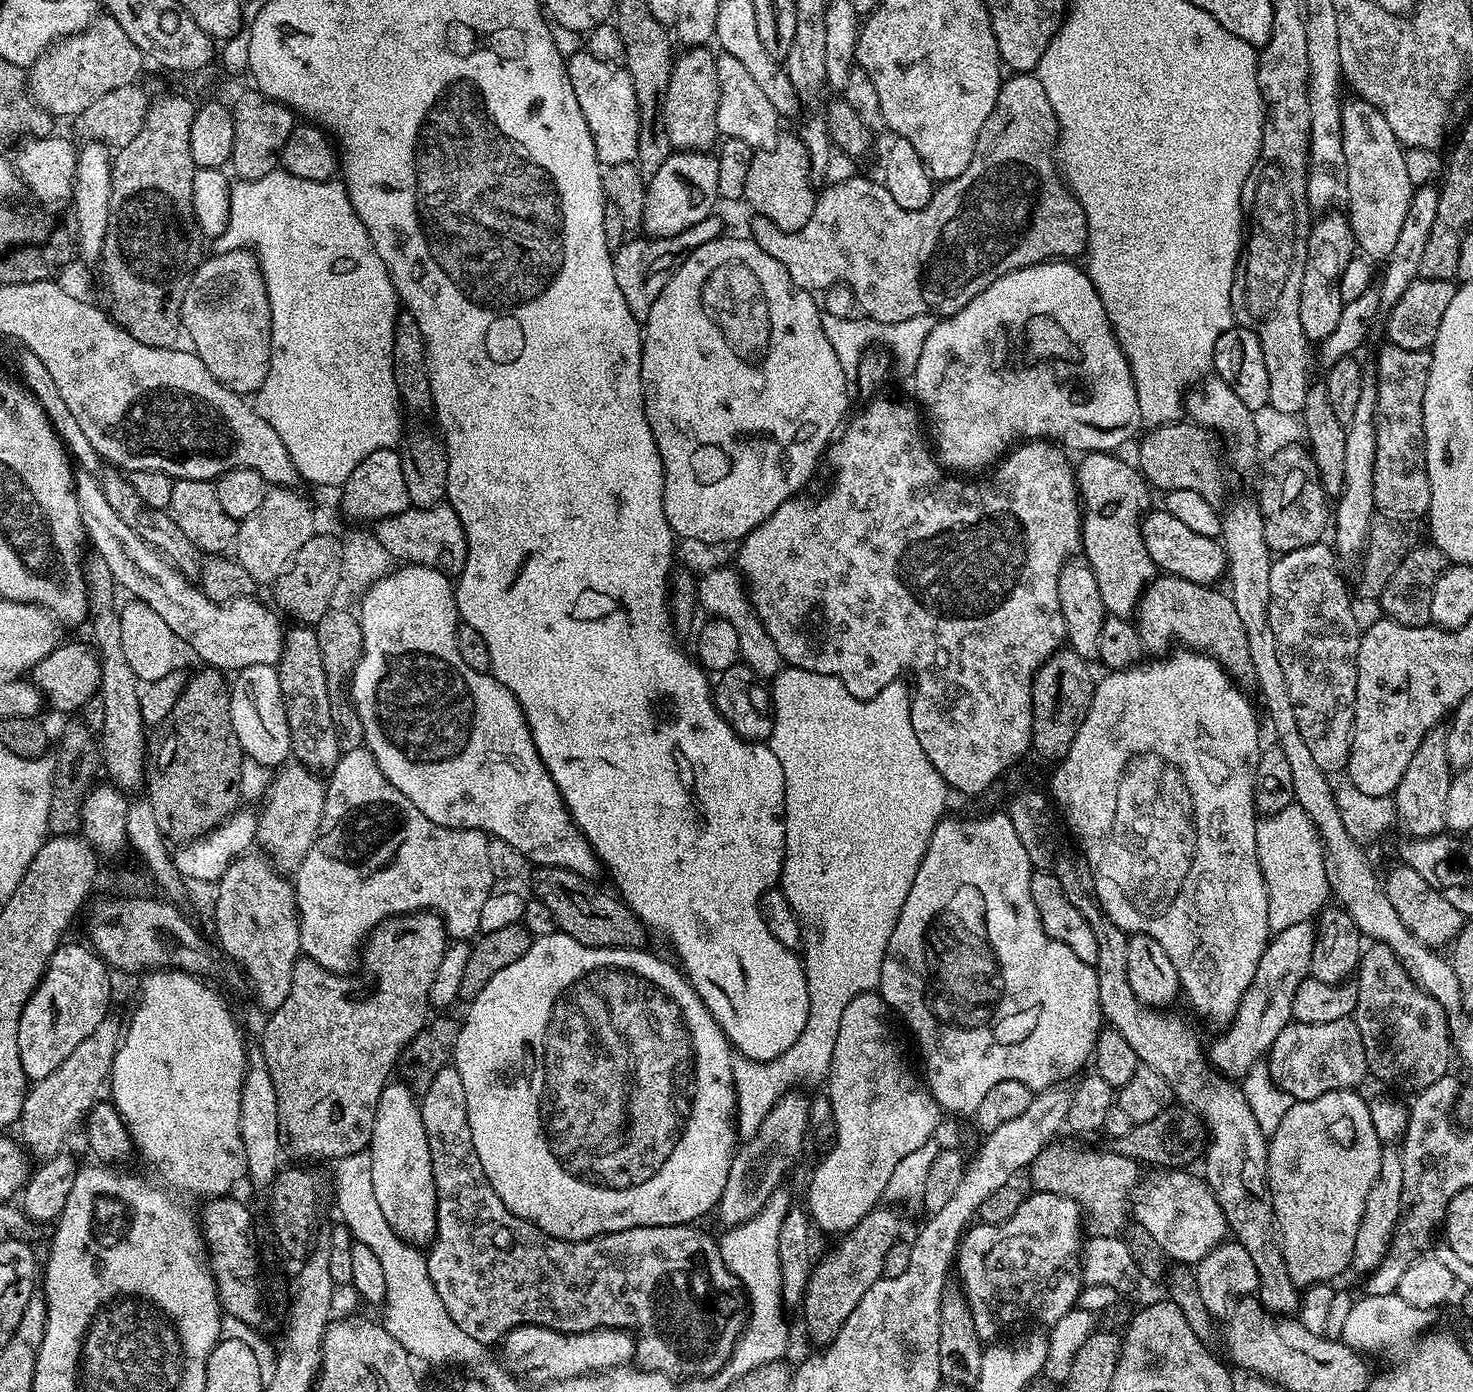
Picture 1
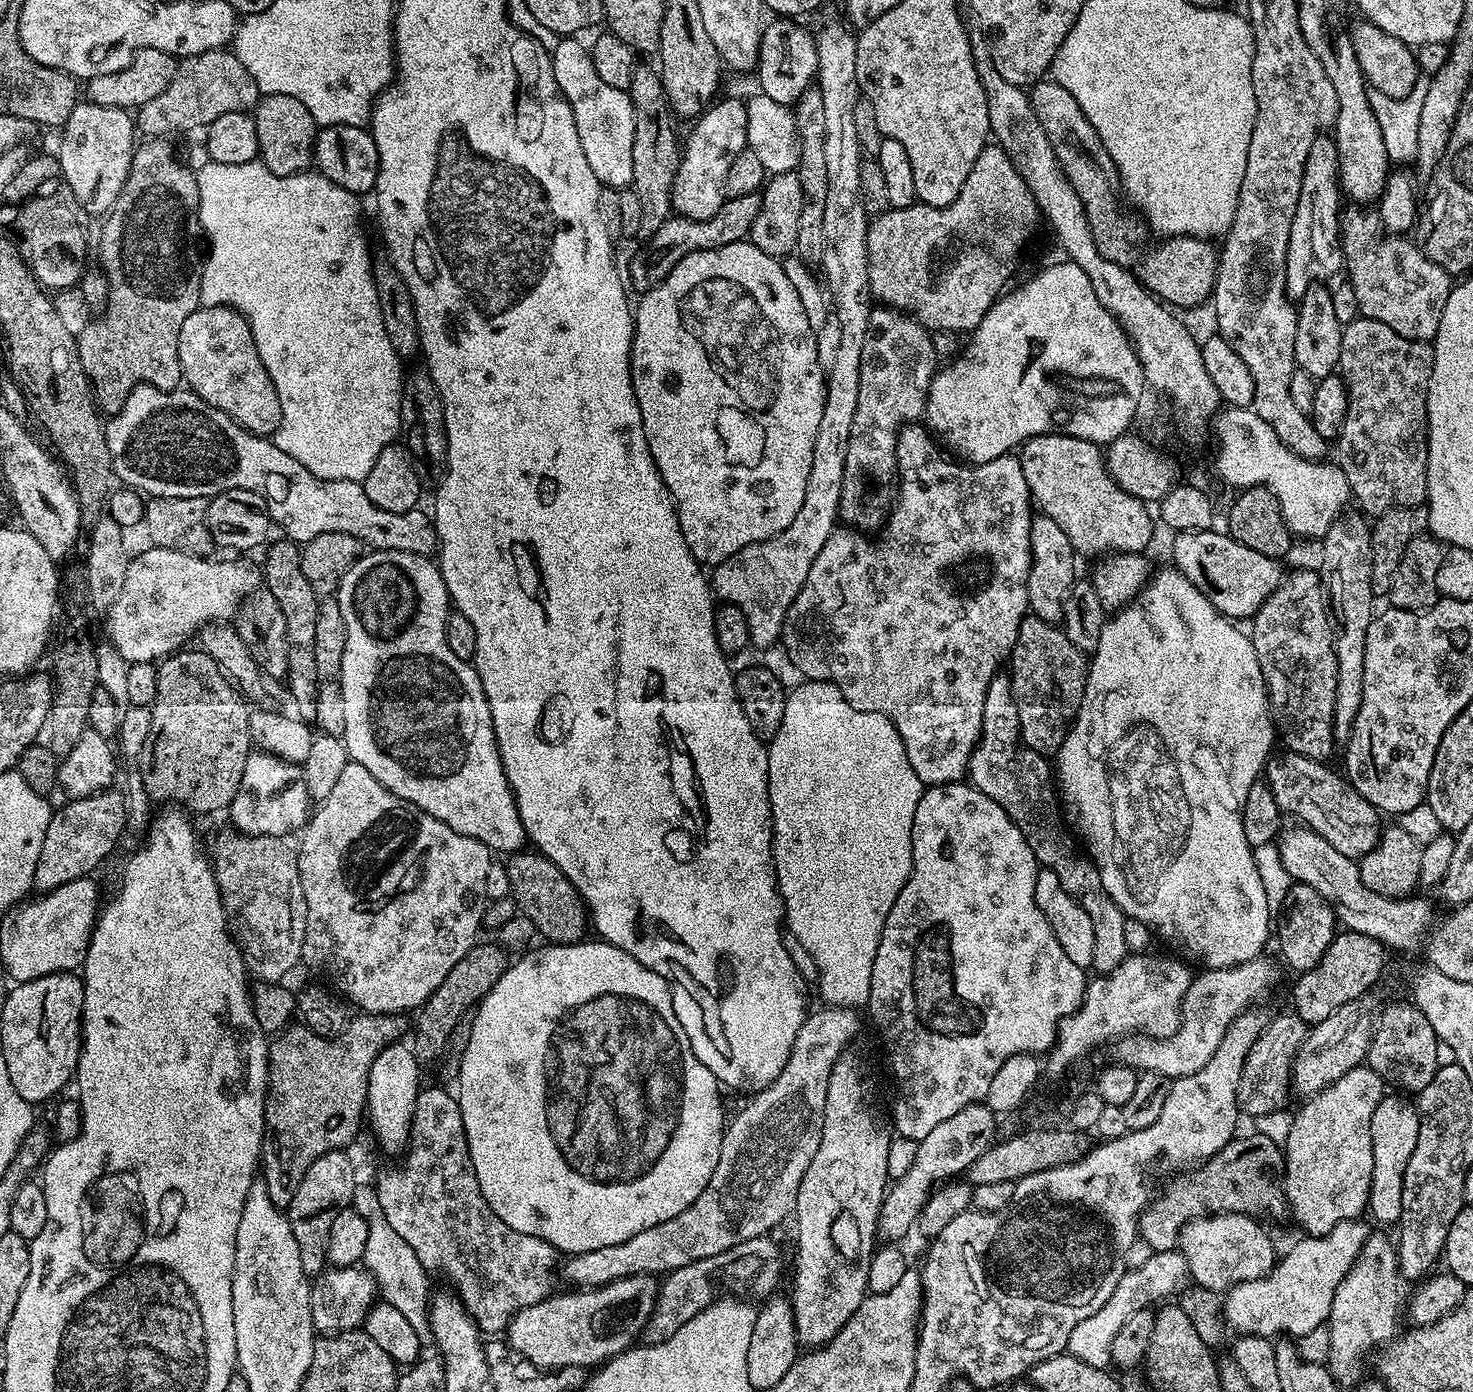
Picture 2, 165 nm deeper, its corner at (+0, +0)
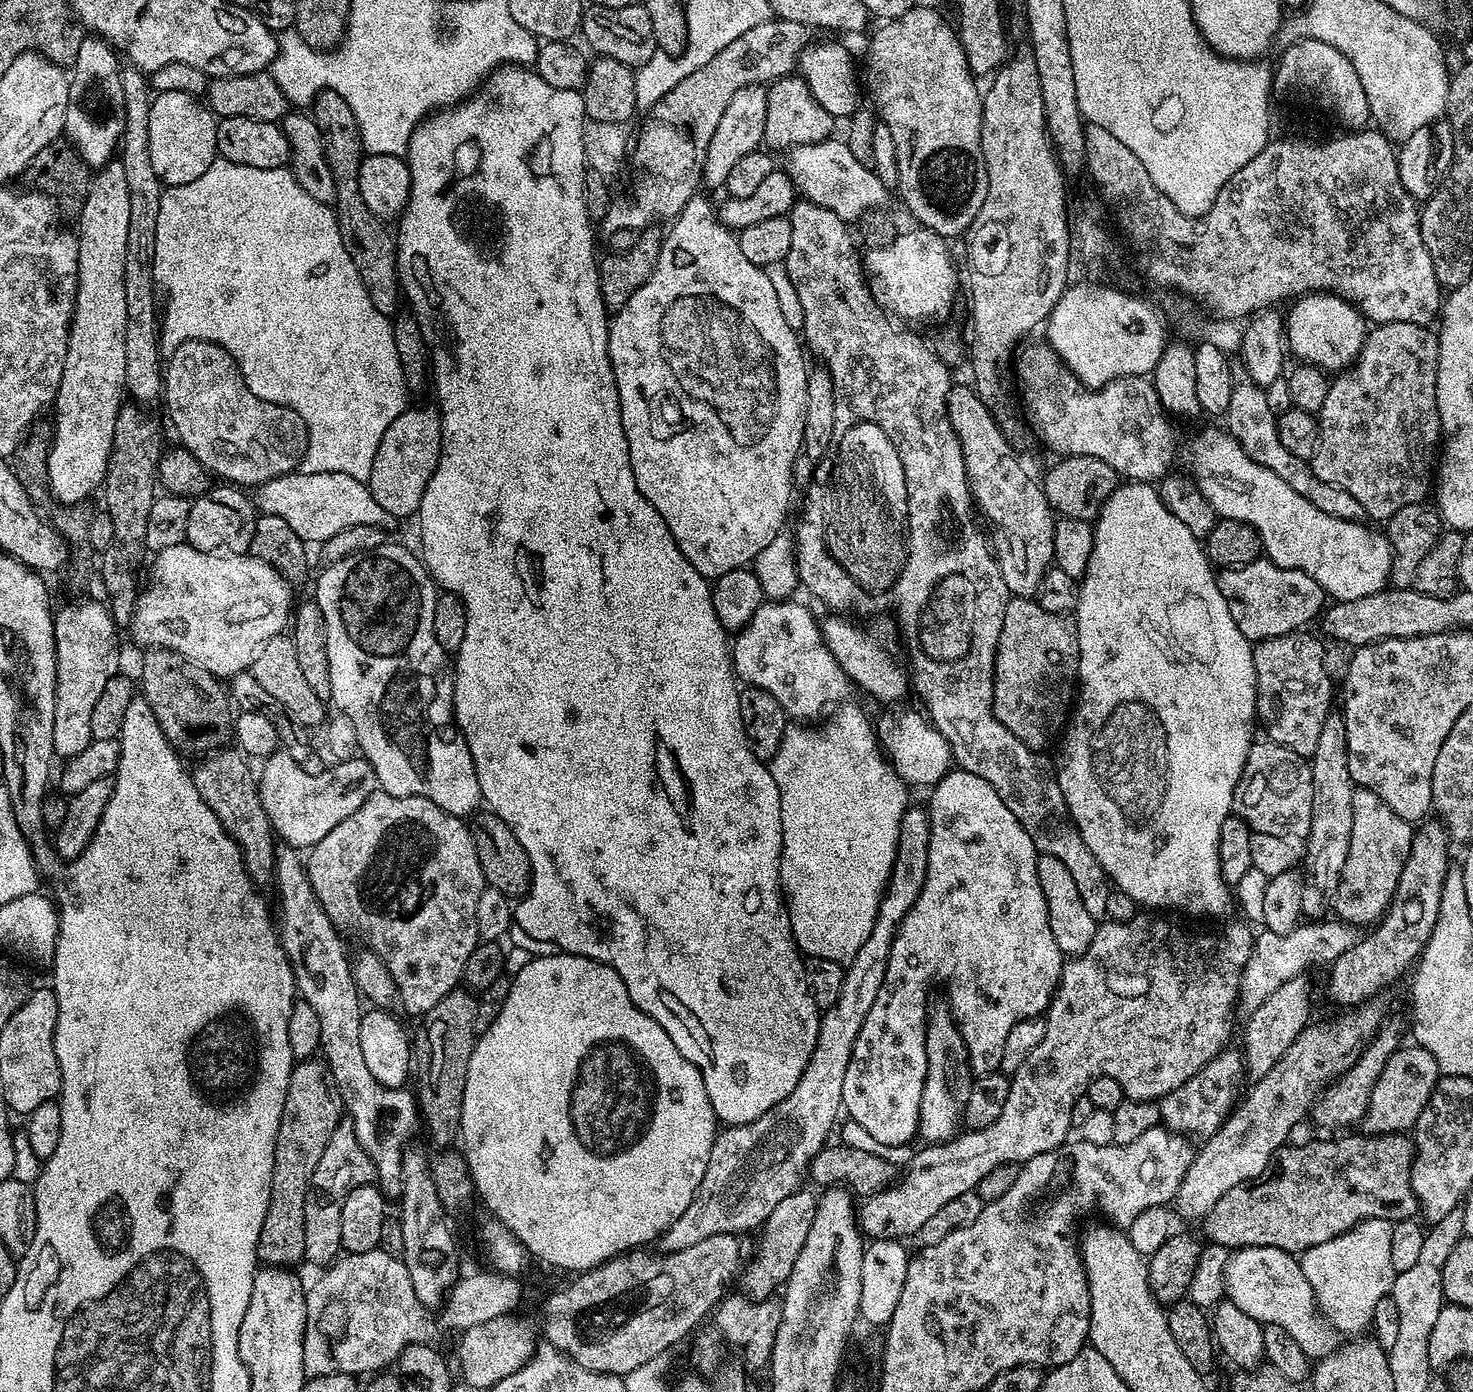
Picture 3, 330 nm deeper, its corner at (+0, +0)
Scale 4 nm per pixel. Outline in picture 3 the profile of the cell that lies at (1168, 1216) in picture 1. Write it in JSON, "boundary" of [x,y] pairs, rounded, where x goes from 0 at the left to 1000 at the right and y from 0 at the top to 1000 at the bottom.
{"boundary":[[[862,895],[838,897],[831,910],[830,925],[840,941],[849,944],[855,951],[870,953],[890,978],[902,974],[908,967],[908,957],[894,942],[892,927],[885,915],[883,906],[878,900]]]}

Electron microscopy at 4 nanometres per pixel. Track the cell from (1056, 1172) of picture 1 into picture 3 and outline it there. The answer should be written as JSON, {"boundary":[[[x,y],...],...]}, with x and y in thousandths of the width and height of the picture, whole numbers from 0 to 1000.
{"boundary":[[[910,815],[908,819],[891,819],[886,825],[871,823],[863,836],[849,850],[839,852],[830,858],[826,865],[816,876],[819,890],[830,897],[862,895],[872,899],[885,901],[888,897],[902,892],[927,876],[958,876],[963,866],[959,854],[960,822],[953,815]]]}

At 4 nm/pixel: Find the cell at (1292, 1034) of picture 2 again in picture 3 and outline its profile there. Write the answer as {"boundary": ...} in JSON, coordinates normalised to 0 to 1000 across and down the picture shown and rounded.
{"boundary":[[[836,755],[828,756],[811,774],[787,790],[788,804],[791,810],[809,818],[821,817],[830,810],[840,792],[839,784],[842,782],[842,775],[846,773],[844,758],[841,755]]]}

